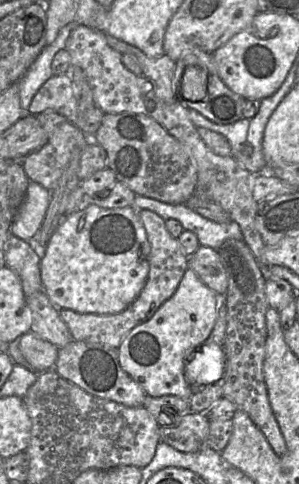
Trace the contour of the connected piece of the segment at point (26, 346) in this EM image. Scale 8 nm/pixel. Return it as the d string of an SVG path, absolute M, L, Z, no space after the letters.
M29 331L18 339L20 350L37 374L55 367L59 348Z

